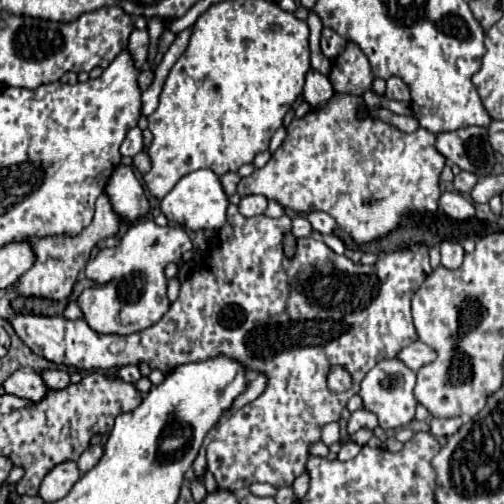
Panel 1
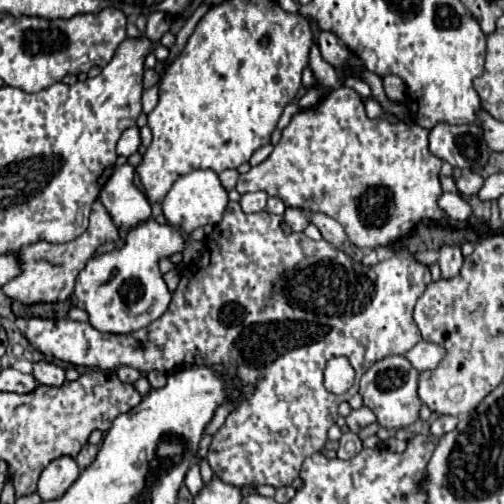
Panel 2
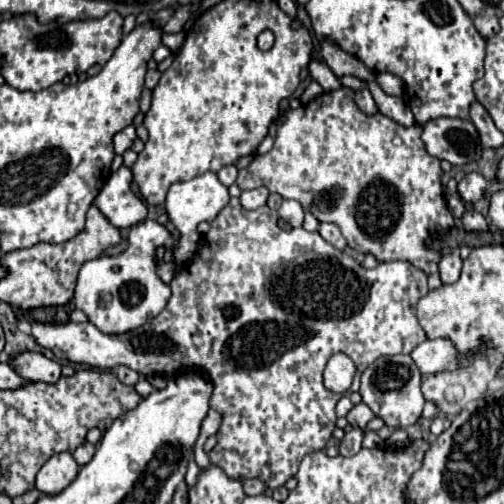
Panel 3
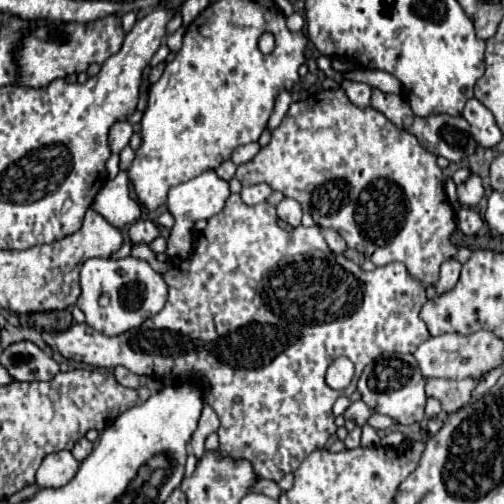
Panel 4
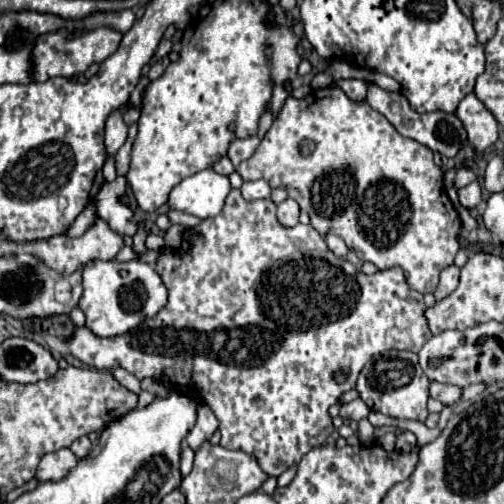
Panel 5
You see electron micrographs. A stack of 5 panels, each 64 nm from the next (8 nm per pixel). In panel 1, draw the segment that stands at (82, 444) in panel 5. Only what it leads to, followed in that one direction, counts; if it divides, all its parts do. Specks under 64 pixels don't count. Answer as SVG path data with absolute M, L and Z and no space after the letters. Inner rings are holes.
M88 446L84 452L82 452L82 456L78 458L78 468L80 468L80 472L84 474L84 472L88 472L98 460L100 460L100 456L102 456L102 446Z

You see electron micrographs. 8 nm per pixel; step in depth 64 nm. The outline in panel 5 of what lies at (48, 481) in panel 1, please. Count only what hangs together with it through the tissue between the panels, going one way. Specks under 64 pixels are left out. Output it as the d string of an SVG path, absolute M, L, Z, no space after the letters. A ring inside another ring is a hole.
M68 448L50 452L50 454L46 454L46 456L40 460L38 470L36 470L36 478L38 478L40 482L44 482L44 480L60 480L60 478L64 478L76 464L78 464L78 458L76 458Z

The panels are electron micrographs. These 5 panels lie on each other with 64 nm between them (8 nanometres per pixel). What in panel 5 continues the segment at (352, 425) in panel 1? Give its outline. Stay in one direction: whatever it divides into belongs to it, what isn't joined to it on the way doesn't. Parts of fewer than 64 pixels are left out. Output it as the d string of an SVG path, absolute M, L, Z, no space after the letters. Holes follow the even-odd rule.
M356 398L356 400L348 402L348 404L342 404L342 408L340 408L340 416L346 418L346 420L354 420L354 422L366 418L368 412L370 412L370 408L360 398Z

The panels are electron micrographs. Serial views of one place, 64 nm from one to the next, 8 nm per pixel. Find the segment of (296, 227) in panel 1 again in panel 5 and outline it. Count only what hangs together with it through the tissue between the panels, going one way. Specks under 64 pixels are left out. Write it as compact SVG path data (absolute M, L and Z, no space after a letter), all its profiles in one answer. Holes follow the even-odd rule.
M288 198L282 204L278 204L278 220L280 220L280 224L296 226L298 224L298 214L300 214L300 208L298 208L296 200Z

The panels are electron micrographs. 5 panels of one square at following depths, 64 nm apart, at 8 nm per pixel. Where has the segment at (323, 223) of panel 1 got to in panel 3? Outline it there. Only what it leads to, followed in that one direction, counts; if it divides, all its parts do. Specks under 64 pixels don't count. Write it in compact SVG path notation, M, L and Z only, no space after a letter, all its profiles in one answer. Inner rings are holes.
M320 224L320 236L326 240L326 242L330 242L336 250L344 250L346 248L346 240L344 240L344 236L342 236L342 232L338 230L338 226L334 226L334 224Z

